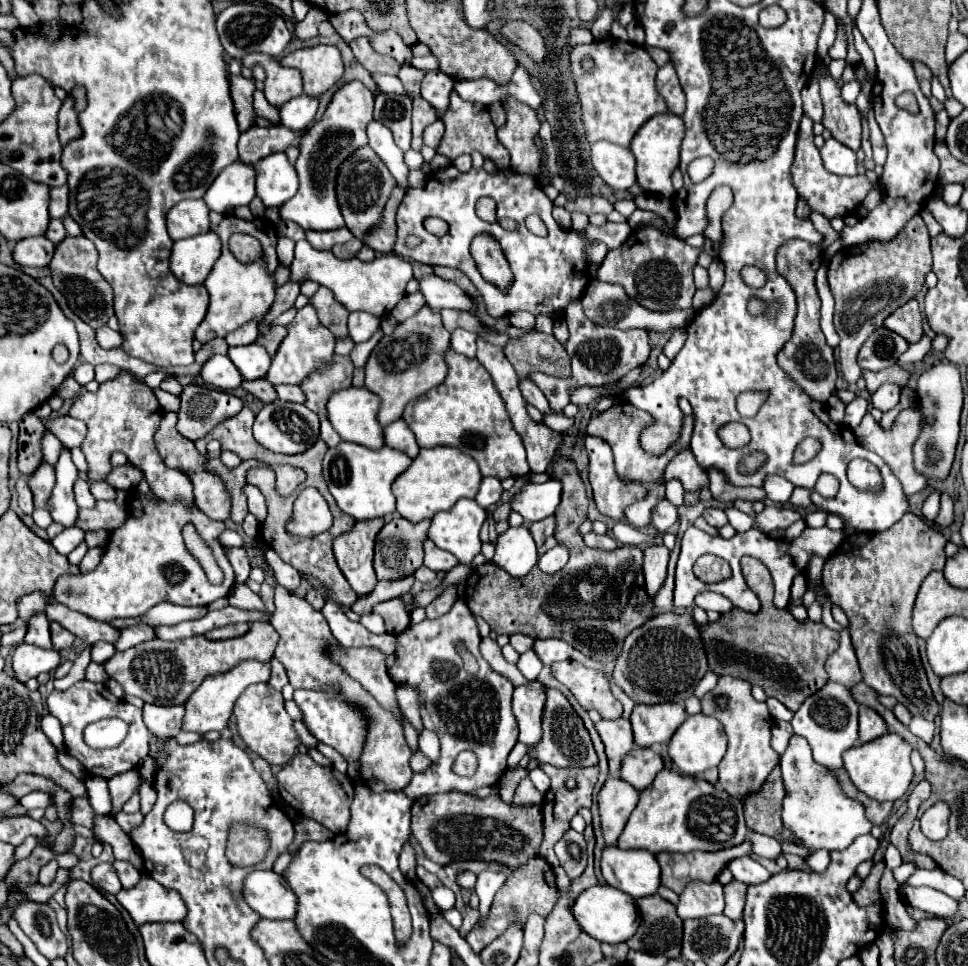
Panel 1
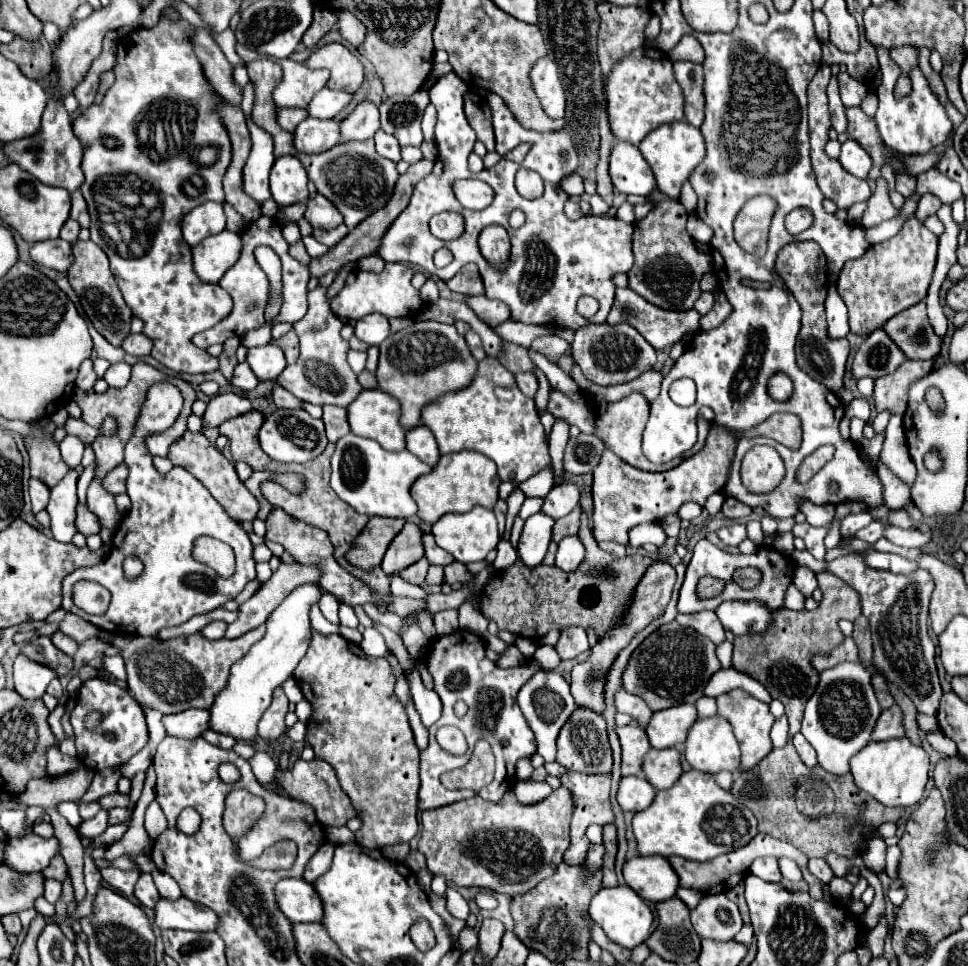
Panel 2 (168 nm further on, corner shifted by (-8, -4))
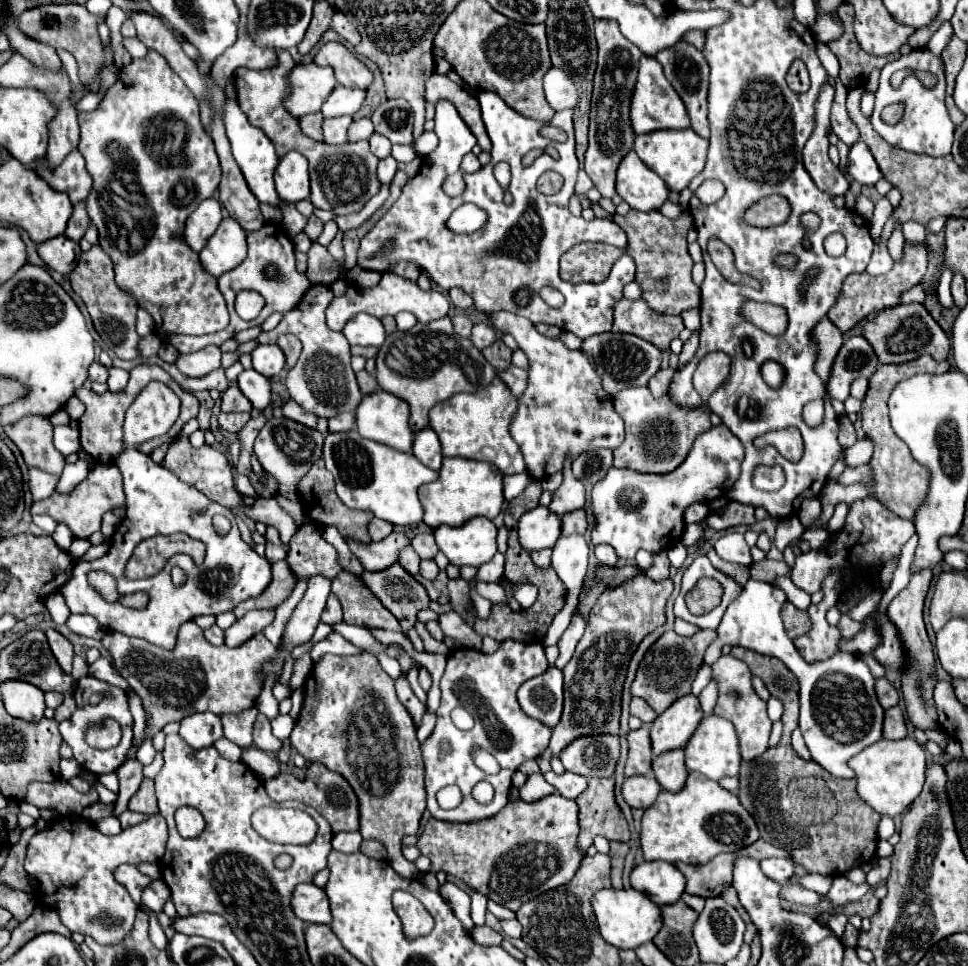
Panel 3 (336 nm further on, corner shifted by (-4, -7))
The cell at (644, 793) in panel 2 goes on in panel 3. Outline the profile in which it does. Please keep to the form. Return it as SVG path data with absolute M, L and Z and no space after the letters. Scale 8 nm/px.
M650 775L628 777L622 785L622 795L632 809L648 809L660 793L660 785Z

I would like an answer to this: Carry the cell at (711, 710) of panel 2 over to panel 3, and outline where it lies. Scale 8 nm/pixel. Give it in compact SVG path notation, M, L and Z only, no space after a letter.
M712 679L708 683L708 687L700 693L698 699L700 699L700 705L702 705L704 715L712 715L714 705L716 705L716 699L718 699L718 683L716 683L716 679Z

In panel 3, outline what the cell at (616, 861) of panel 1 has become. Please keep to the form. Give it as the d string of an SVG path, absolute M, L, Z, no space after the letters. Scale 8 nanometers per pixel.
M644 861L632 869L630 885L636 891L648 895L658 907L662 907L662 905L676 903L680 899L686 887L686 879L670 863Z

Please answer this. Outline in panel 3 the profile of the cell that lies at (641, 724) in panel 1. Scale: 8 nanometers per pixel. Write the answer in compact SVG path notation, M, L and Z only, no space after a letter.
M686 695L686 697L678 699L676 703L672 703L652 723L650 739L652 739L654 755L684 747L702 717L704 715L702 715L700 703L694 695Z

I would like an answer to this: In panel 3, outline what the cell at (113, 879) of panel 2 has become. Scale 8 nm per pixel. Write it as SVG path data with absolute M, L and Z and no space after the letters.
M120 865L116 871L116 881L120 881L120 885L126 887L126 891L130 893L134 903L140 903L142 889L146 885L150 885L150 879L146 875L142 875L134 865Z

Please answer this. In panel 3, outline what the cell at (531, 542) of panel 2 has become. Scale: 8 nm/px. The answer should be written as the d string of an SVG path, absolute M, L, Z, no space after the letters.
M536 507L524 513L518 521L518 541L520 547L528 553L554 547L560 537L560 519L550 513L548 507Z

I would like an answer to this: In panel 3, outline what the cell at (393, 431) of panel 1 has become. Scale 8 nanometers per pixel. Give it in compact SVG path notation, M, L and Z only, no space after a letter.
M424 429L414 433L414 447L412 453L416 459L420 459L426 467L438 471L442 465L442 453L440 453L440 441L438 435L432 429Z

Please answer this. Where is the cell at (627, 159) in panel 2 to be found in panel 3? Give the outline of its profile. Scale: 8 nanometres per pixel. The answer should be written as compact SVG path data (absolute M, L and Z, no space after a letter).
M628 151L618 165L616 173L616 193L638 211L660 209L660 205L668 199L666 183L648 169L634 151Z

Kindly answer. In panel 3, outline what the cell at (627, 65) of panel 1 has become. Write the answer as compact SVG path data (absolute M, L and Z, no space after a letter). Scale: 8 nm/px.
M642 57L640 59L640 69L638 69L638 79L630 103L630 123L632 131L636 135L656 131L656 129L686 129L690 127L690 119L686 113L686 107L674 87L668 83L668 79L662 73L660 63L654 57Z

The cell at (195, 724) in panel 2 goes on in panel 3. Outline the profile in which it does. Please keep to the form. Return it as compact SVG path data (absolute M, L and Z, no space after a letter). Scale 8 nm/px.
M194 713L180 721L178 735L192 747L202 749L210 747L216 739L222 737L220 717L214 713Z

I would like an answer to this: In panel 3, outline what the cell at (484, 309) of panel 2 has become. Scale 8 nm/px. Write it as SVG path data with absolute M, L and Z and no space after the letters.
M498 311L498 313L486 313L486 317L498 333L510 333L518 341L520 349L526 353L530 361L528 389L522 393L522 397L518 397L518 413L510 425L510 433L522 449L522 455L532 479L544 479L556 471L562 471L566 453L570 453L574 459L582 451L592 451L592 449L602 449L602 447L616 449L624 441L624 421L614 411L612 397L600 387L600 379L594 367L590 365L588 359L584 359L582 351L570 351L558 339L540 335L534 329L534 325L528 323L528 319L516 313Z

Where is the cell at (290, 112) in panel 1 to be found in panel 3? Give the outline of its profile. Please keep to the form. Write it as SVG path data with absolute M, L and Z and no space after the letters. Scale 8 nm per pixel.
M336 85L334 91L328 95L328 99L322 105L324 117L340 117L340 115L354 115L364 101L366 93L362 89L348 89L342 85Z

